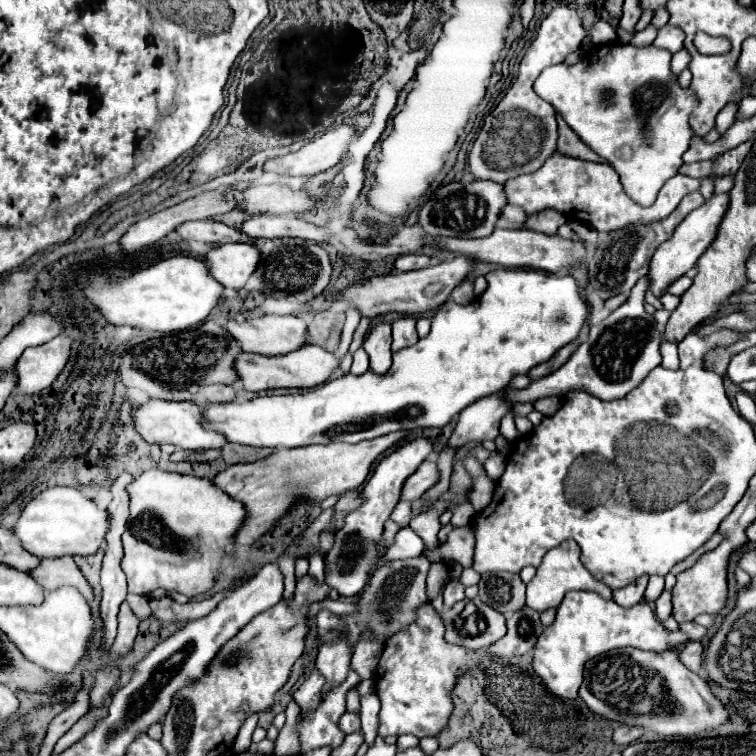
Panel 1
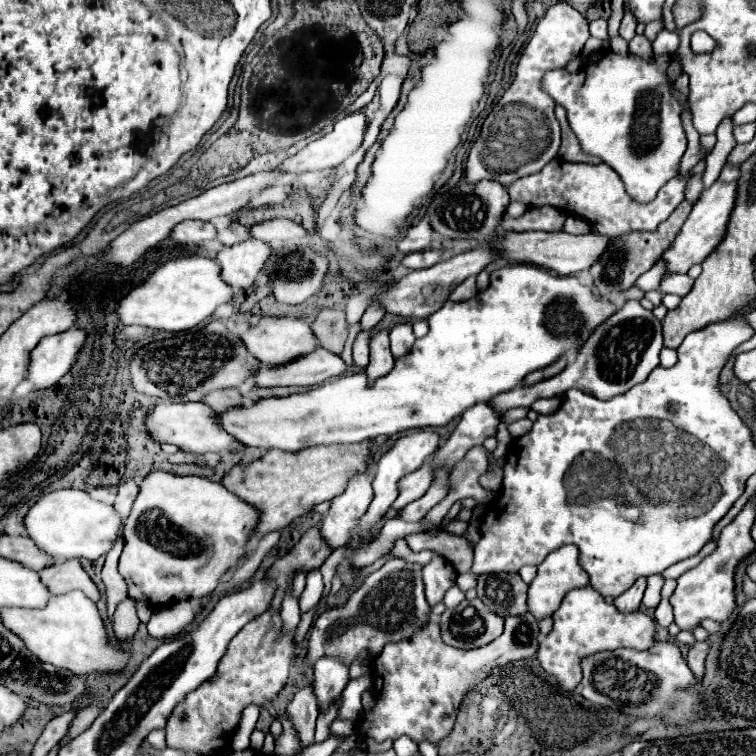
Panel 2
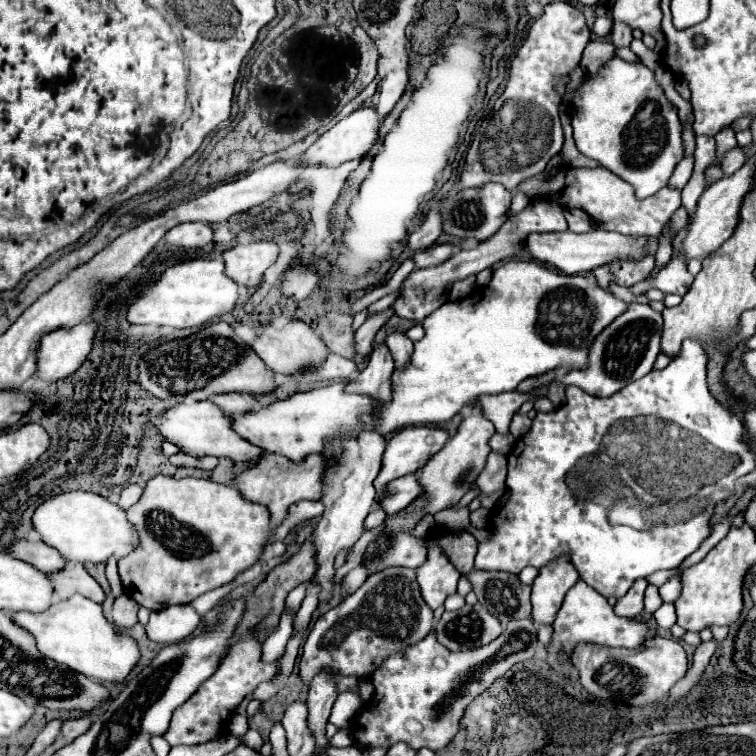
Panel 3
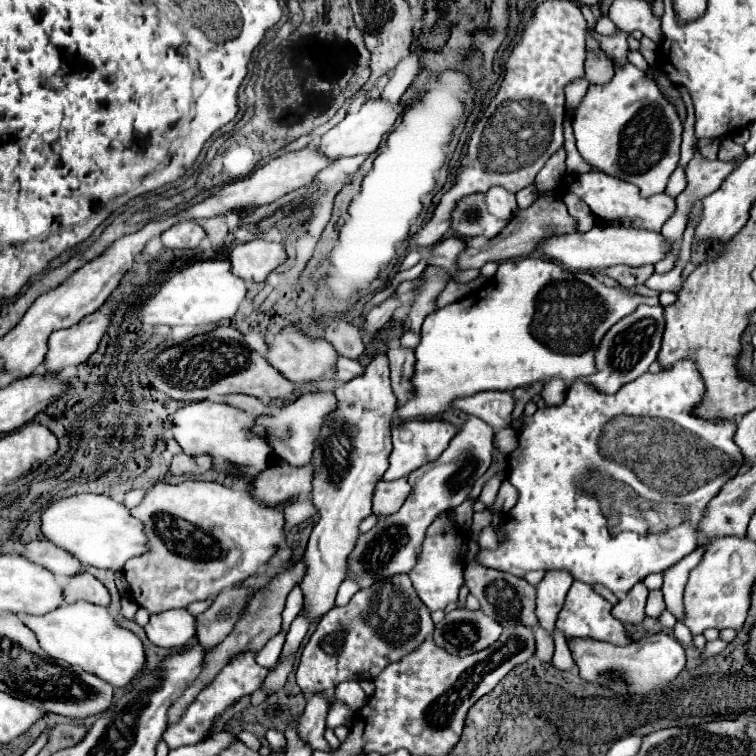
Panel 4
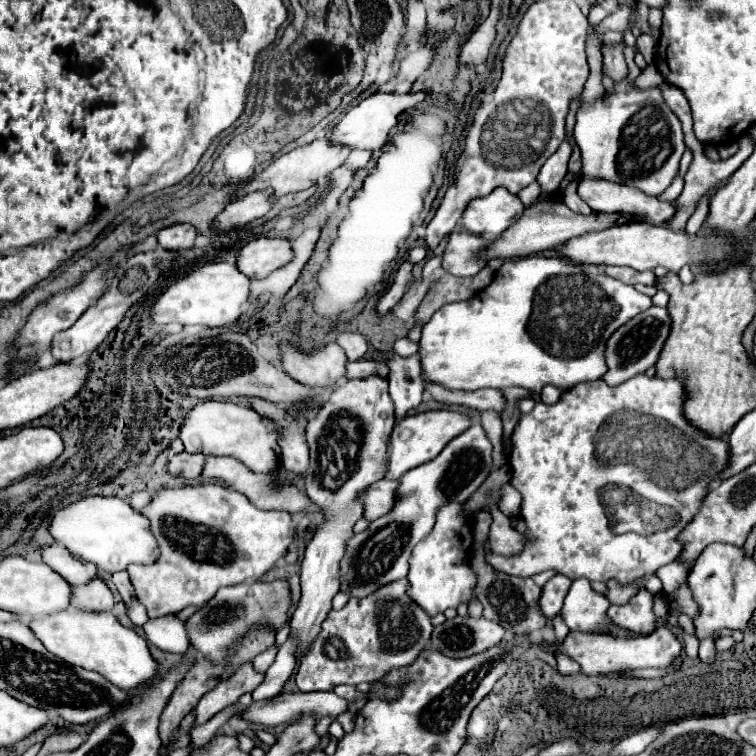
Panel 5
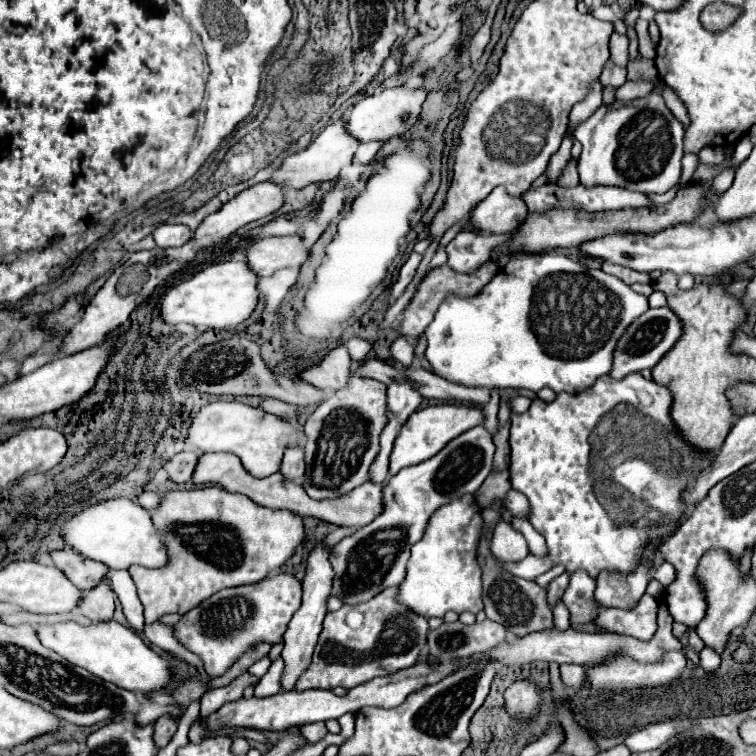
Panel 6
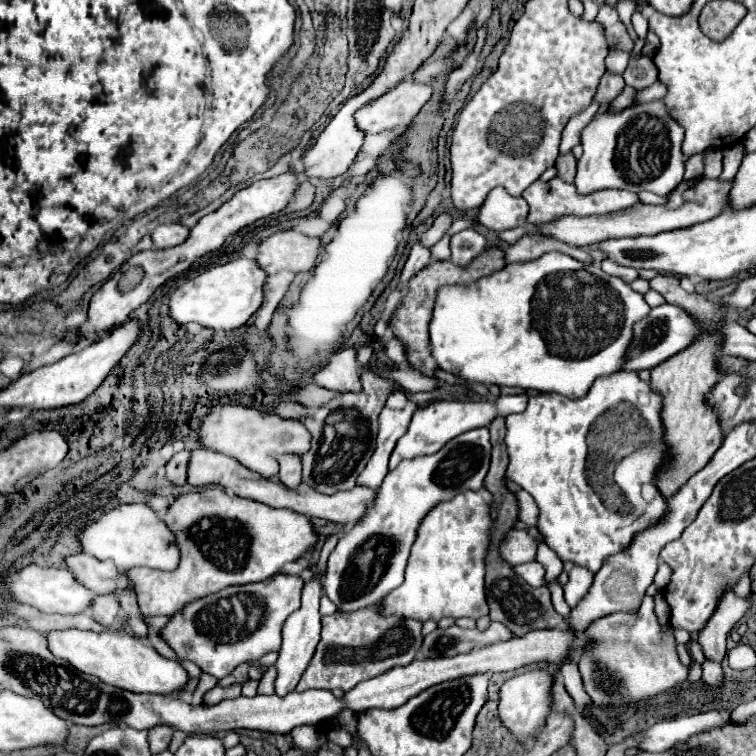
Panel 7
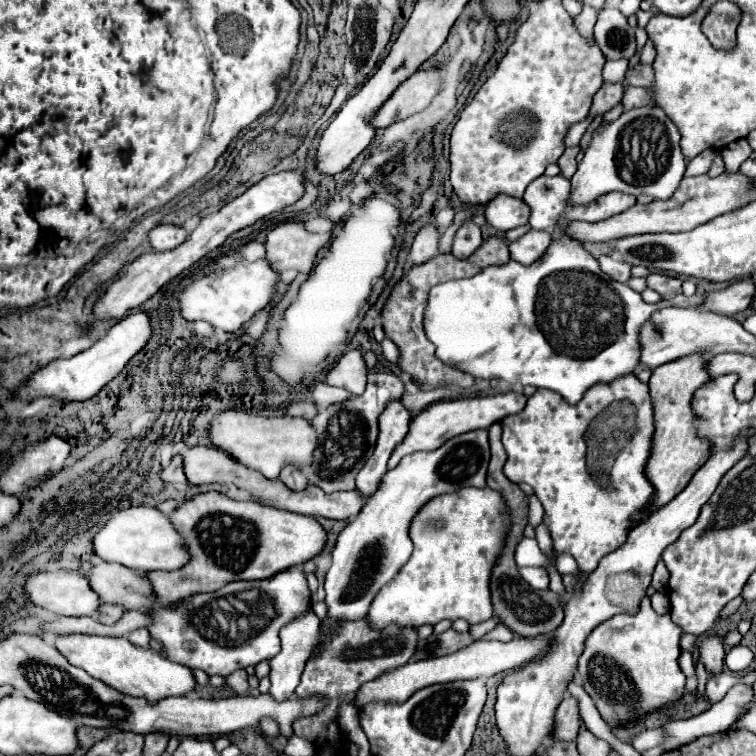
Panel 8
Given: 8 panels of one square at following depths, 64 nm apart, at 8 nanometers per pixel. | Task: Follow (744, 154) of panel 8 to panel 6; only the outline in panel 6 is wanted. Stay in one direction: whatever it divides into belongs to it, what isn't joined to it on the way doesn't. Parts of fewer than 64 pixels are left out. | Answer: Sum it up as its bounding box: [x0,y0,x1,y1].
[712,166,734,194]

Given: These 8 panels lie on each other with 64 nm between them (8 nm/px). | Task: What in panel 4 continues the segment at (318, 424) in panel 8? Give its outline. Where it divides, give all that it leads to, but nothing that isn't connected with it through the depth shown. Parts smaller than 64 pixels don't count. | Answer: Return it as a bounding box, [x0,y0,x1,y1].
[300,354,396,622]

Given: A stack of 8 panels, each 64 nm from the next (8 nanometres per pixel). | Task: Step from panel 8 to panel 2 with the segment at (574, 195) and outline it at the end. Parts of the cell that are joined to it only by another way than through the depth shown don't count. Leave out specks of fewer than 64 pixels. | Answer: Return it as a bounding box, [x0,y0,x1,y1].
[544,52,686,202]

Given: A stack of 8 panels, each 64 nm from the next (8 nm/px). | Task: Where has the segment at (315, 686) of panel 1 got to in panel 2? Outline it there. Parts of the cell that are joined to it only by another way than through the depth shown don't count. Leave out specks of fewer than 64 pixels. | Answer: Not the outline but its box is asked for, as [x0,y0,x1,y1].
[286,686,318,748]

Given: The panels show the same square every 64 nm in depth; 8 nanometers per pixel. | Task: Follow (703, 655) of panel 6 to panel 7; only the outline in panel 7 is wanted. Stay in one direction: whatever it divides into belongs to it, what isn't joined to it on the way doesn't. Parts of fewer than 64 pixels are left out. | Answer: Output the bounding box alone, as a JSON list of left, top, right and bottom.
[702,660,725,688]

